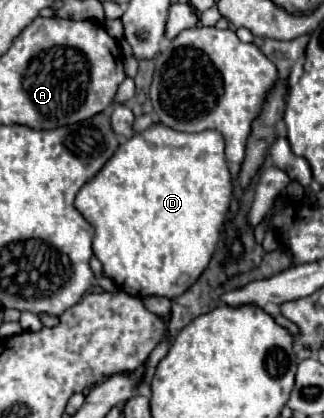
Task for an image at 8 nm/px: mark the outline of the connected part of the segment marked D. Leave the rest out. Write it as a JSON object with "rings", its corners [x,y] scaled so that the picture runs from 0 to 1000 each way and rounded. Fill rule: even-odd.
{"rings":[[[497,292],[472,297],[466,306],[410,321],[410,330],[398,330],[386,344],[373,344],[361,354],[361,364],[343,373],[343,383],[299,411],[293,426],[281,426],[238,464],[231,474],[231,498],[256,512],[256,522],[281,536],[287,545],[287,603],[293,612],[318,627],[318,651],[324,660],[336,660],[343,670],[355,670],[361,689],[404,703],[404,708],[515,708],[515,713],[540,713],[559,708],[614,660],[620,651],[645,636],[664,593],[682,574],[682,555],[701,526],[701,507],[713,498],[713,478],[719,478],[719,426],[707,416],[701,388],[694,388],[694,349],[688,349],[688,325],[670,311],[627,311],[627,316],[602,316],[602,321],[577,321],[577,316],[546,316]]]}

